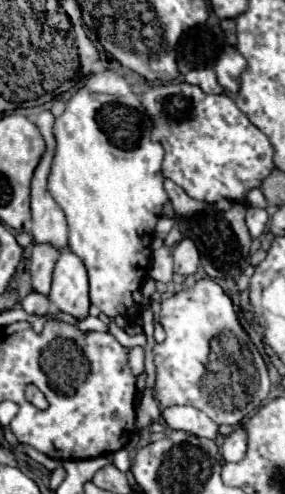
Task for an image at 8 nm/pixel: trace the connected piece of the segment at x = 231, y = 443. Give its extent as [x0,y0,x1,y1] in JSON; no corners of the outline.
[222,427,246,461]

